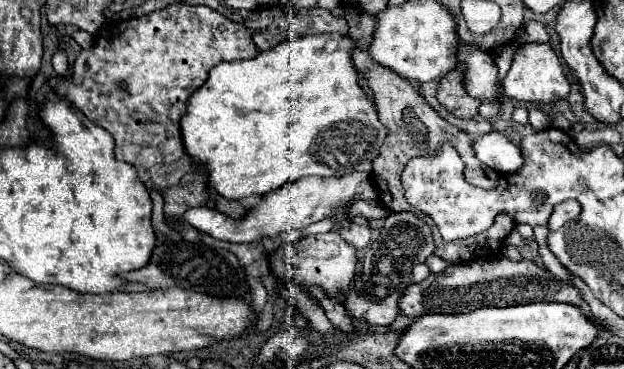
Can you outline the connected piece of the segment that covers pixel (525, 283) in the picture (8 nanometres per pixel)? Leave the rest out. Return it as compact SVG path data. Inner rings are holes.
M505 256L481 258L481 260L449 266L447 270L439 274L429 274L419 284L409 284L403 296L399 298L399 310L401 314L415 318L427 312L459 314L459 312L469 312L469 310L485 308L485 306L521 306L521 304L533 304L533 302L571 304L571 306L580 308L586 317L593 319L588 304L581 300L575 288L565 286L549 270L541 270L533 262L527 262L527 260L513 262Z

